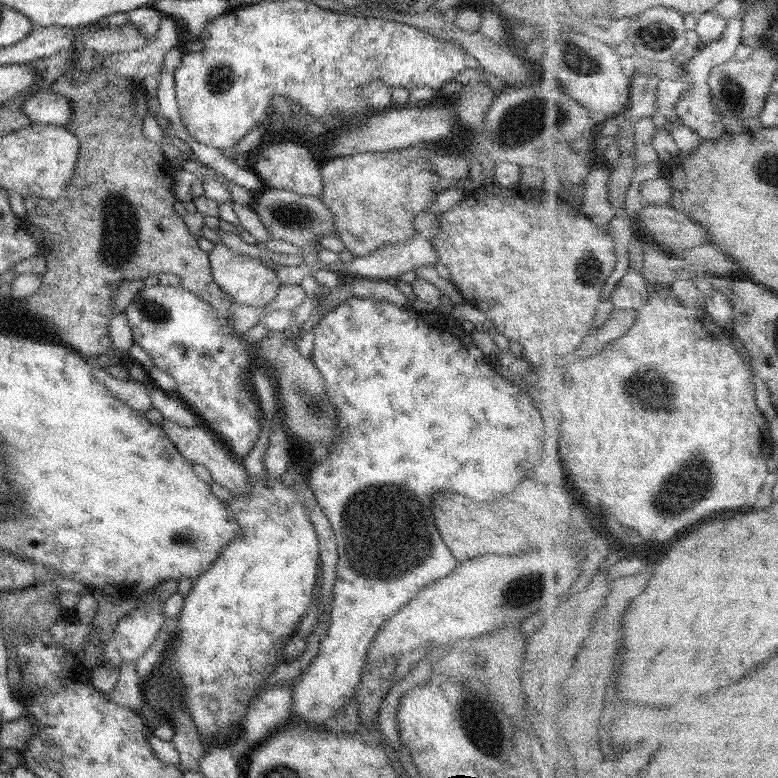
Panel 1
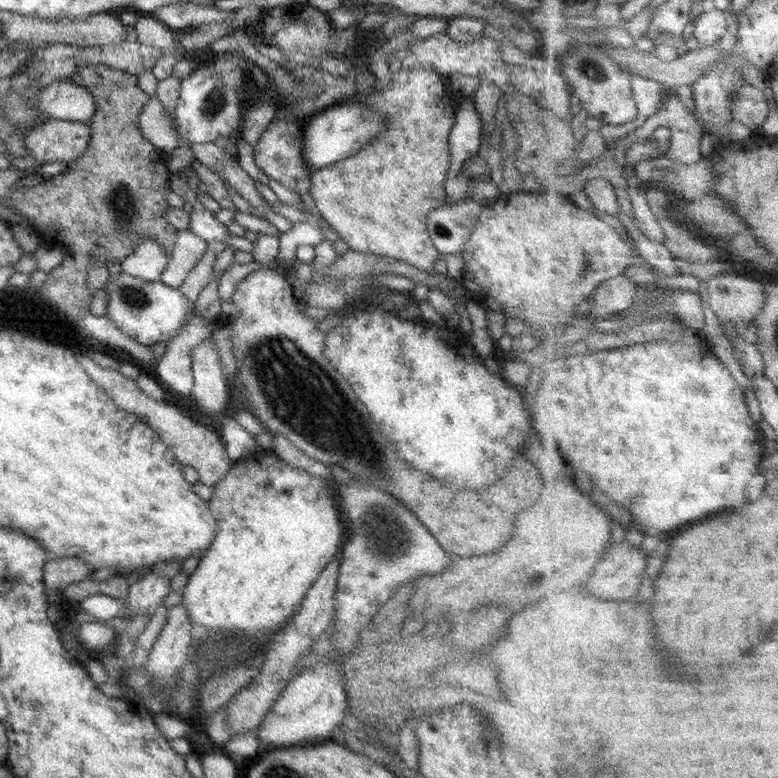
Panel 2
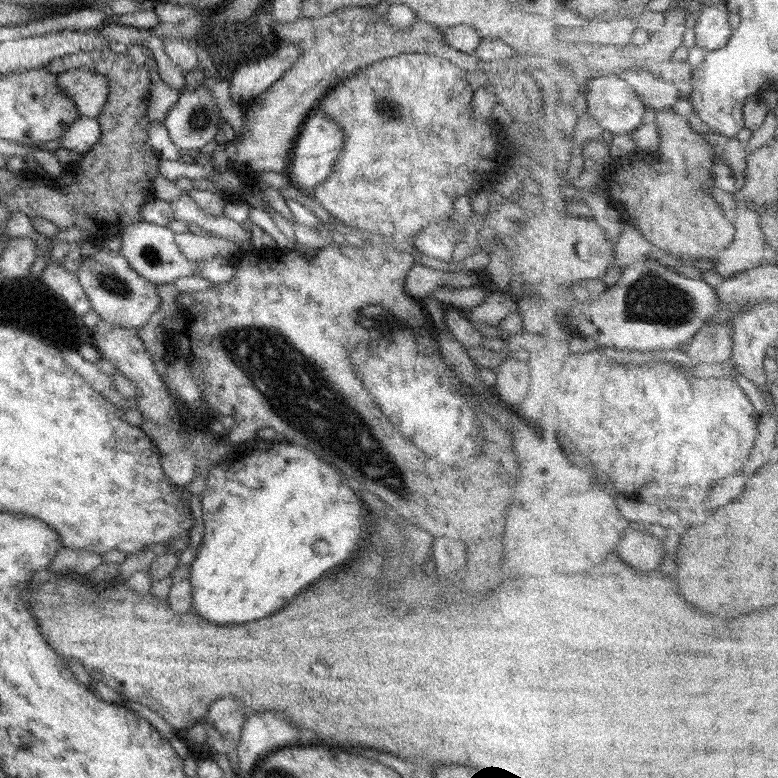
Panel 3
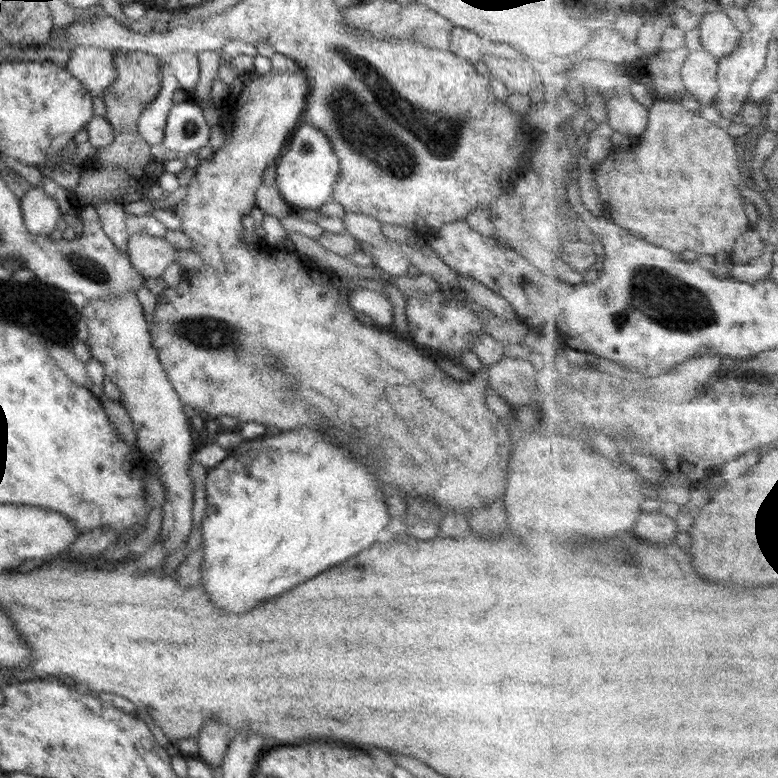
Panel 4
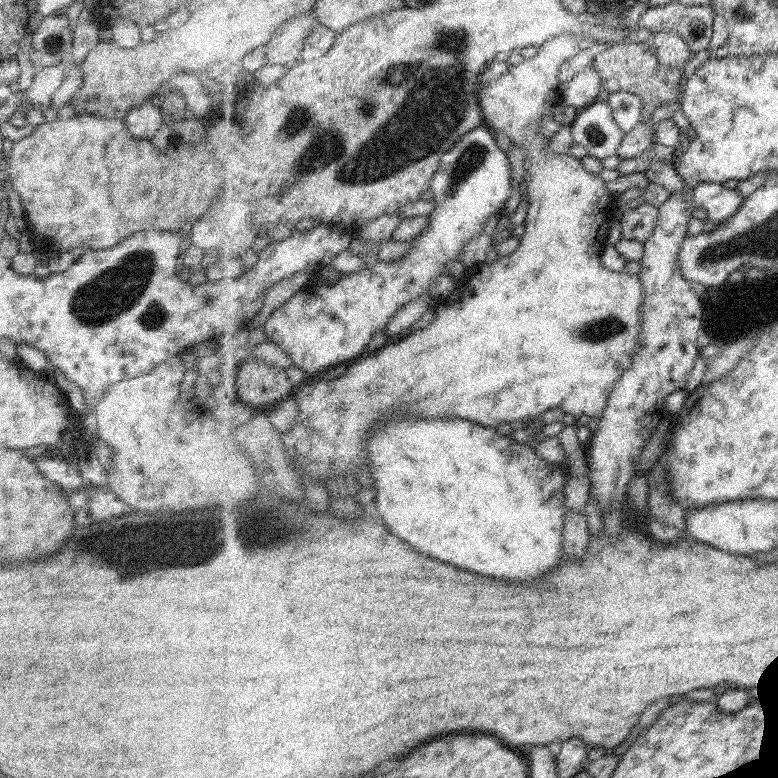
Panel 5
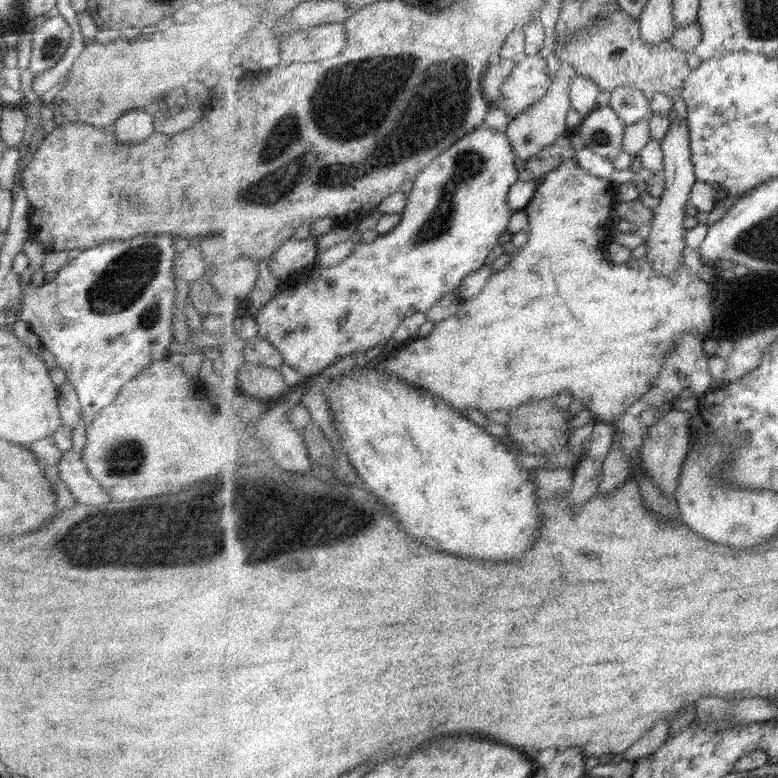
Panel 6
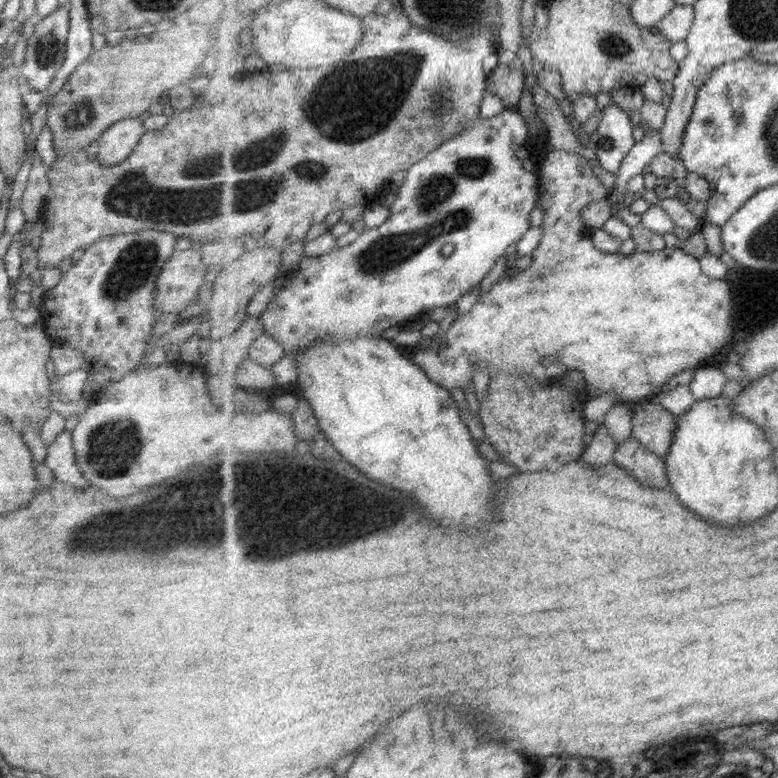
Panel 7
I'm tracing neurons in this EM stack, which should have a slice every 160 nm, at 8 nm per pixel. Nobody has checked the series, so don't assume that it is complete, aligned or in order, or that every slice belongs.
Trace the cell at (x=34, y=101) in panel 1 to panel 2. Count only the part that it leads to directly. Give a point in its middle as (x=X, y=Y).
(x=63, y=100)

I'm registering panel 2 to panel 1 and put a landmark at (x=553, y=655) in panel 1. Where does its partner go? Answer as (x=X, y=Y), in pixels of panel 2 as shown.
(x=553, y=655)

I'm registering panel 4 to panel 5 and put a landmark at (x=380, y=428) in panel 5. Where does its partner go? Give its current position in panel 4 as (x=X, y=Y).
(x=397, y=428)

